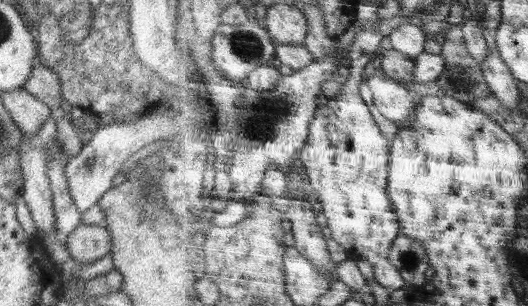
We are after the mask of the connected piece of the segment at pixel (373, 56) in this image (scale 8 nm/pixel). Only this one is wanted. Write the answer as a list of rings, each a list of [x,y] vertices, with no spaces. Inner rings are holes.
[[[377,25],[364,28],[358,34],[348,55],[349,79],[340,95],[318,108],[307,144],[299,157],[308,167],[316,191],[320,191],[319,201],[324,205],[333,239],[345,248],[349,259],[368,260],[374,266],[375,277],[381,285],[398,290],[408,284],[401,269],[390,261],[394,241],[402,235],[400,216],[388,195],[392,150],[370,111],[370,105],[360,94],[360,85],[365,79],[364,69],[371,61],[378,62],[382,41],[384,34]]]

